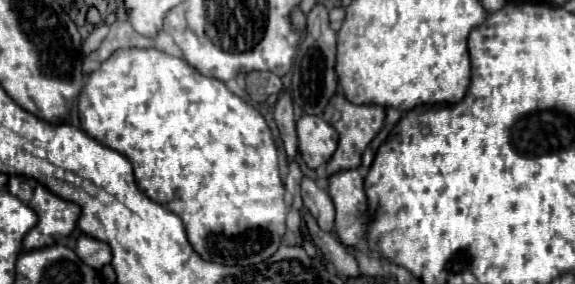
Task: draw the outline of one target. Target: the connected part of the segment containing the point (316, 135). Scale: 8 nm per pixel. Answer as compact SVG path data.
M302 116L296 122L298 150L308 168L326 164L338 148L336 130L320 116Z

